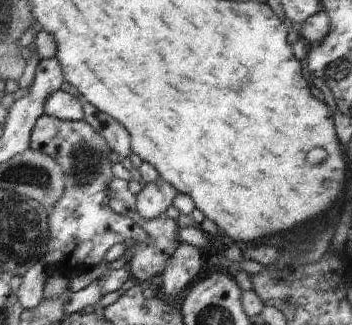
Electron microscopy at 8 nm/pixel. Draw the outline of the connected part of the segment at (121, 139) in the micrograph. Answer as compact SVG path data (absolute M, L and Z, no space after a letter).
M89 100L84 104L84 111L86 114L85 120L109 141L111 148L121 156L129 158L131 152L134 152L133 136L123 126L123 123L113 118L109 113L103 112Z

